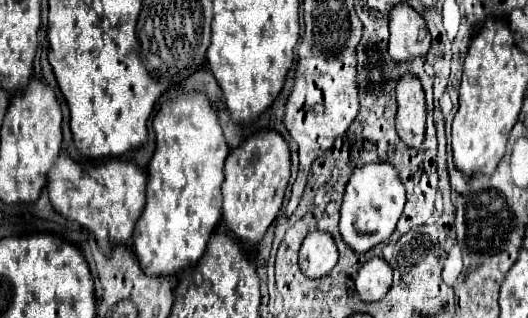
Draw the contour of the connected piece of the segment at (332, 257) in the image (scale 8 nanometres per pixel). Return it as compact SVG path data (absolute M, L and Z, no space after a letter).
M313 229L301 243L299 265L309 279L319 279L327 275L337 263L337 245L327 231Z

